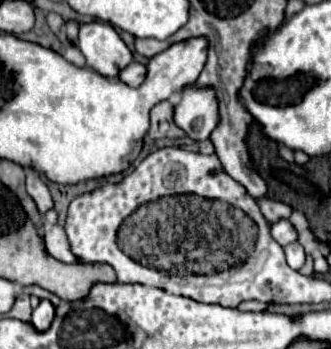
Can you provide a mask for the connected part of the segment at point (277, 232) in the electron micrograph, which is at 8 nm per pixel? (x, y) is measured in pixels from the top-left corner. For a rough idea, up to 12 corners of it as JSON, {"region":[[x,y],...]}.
{"region":[[287,219],[271,225],[271,235],[283,247],[297,241]]}

